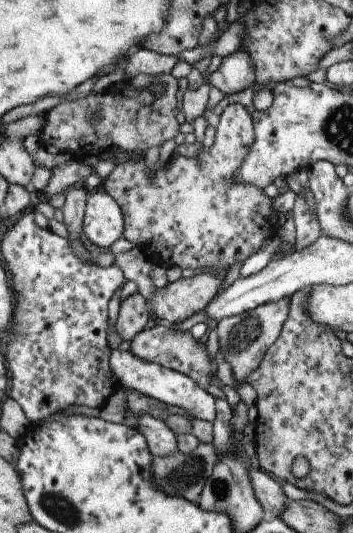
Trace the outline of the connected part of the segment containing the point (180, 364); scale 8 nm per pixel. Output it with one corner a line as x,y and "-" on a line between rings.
157,324
153,328
145,328
141,330
129,344
129,352
133,356
137,356
143,362
151,362
169,370
177,370
181,374
185,374
191,382
195,382
203,392
209,386
209,376
215,376
217,364
215,360
207,358
205,352
205,344
203,340
193,340
189,332
181,332
181,330
173,330
173,328
165,328
163,324

